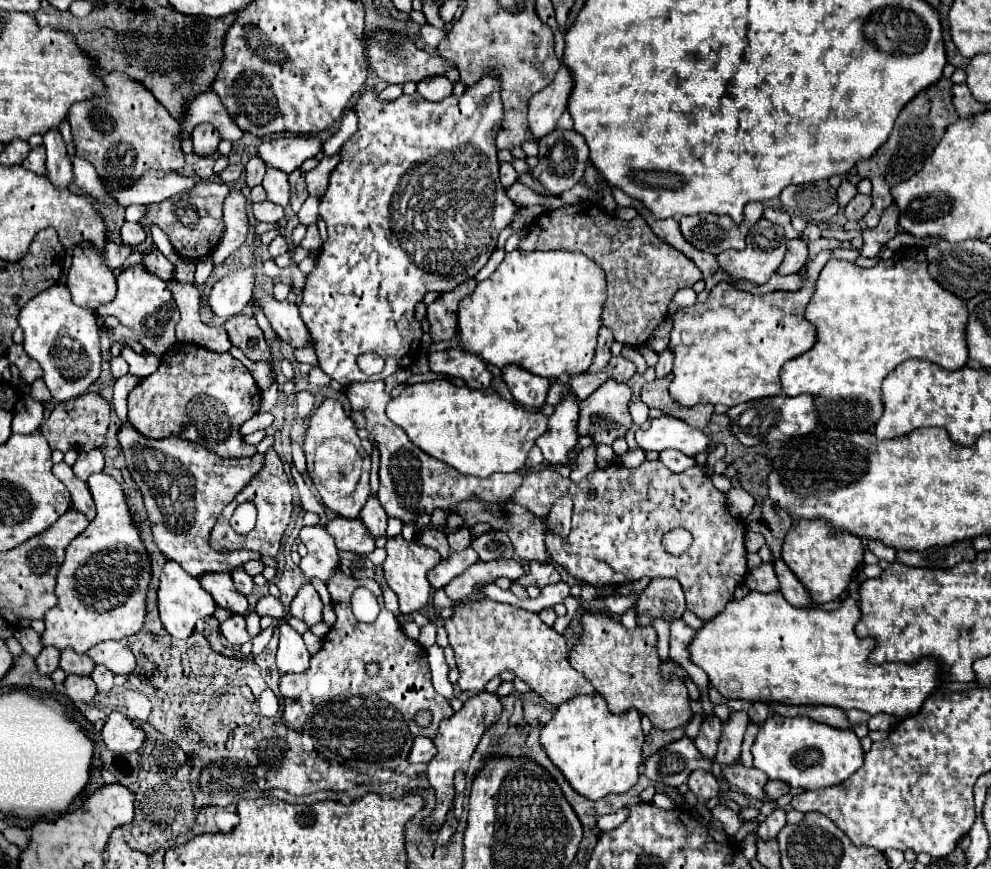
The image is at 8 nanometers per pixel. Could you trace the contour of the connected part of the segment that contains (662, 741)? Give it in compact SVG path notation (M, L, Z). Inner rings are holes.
M651 728L651 732L645 736L645 744L643 744L643 758L655 754L661 746L671 744L679 738L685 736L685 728L675 728L675 730L661 730L661 728Z

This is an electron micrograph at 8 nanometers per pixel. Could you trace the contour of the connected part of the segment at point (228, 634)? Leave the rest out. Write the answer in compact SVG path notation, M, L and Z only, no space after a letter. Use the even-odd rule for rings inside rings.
M229 616L225 622L221 622L221 632L227 638L227 642L233 646L241 646L241 644L251 640L251 636L245 628L243 616Z

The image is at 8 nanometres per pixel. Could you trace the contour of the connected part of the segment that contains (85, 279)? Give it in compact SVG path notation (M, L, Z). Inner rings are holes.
M75 252L67 274L67 288L77 306L93 312L97 312L97 306L111 302L117 292L113 270L107 268L95 252Z

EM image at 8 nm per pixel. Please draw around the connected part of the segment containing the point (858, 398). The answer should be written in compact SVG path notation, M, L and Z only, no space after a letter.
M919 246L899 250L895 252L893 264L877 262L873 268L859 268L845 260L829 260L819 274L805 318L817 326L817 344L781 368L783 392L787 396L811 394L819 412L819 422L829 430L871 430L883 414L881 382L901 362L909 358L923 358L947 370L959 370L969 360L965 340L967 306L961 298L935 284L927 270L927 258Z

